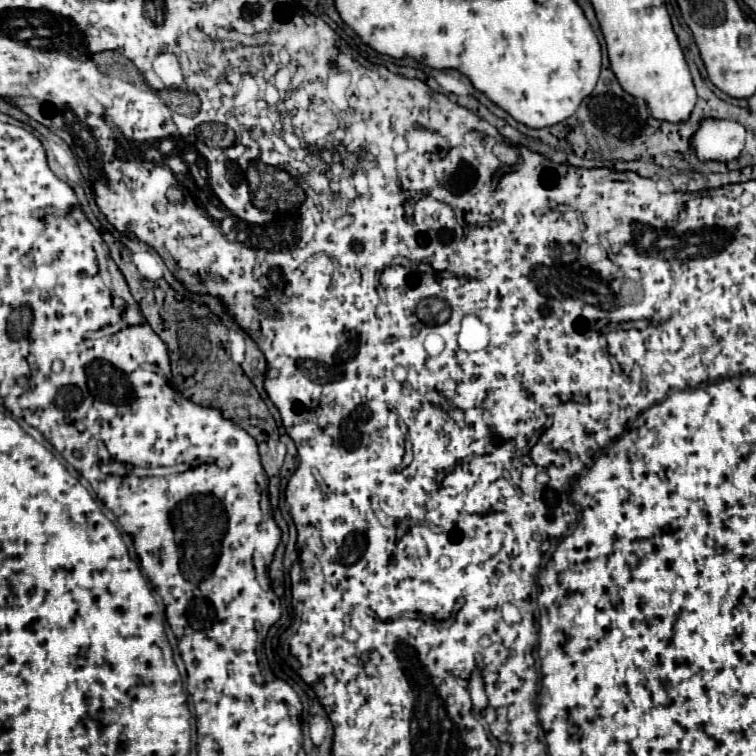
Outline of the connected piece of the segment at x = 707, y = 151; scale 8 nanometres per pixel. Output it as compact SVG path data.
M707 119L701 123L699 131L693 137L697 157L701 161L733 161L733 155L739 155L745 147L747 131L739 123L721 119Z

